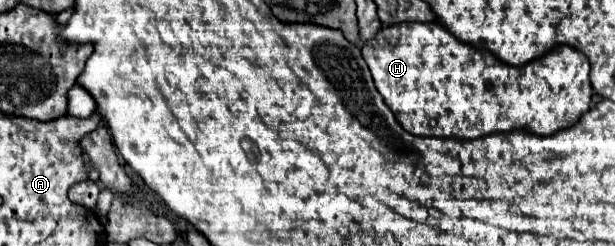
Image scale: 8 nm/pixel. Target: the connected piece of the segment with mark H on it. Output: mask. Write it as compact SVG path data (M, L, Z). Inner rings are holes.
M404 22L386 26L362 48L362 56L386 106L394 112L402 128L414 136L474 140L488 134L504 134L514 128L536 136L550 136L566 126L574 126L574 122L578 122L578 118L588 110L592 96L588 58L570 46L558 46L526 66L506 66L488 50L474 50L474 46L458 42L458 38L438 22Z

